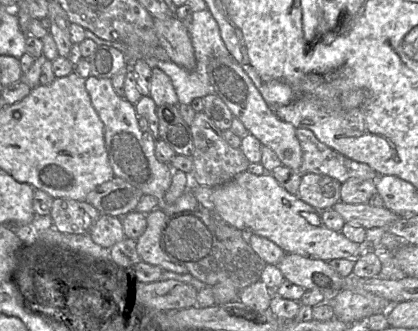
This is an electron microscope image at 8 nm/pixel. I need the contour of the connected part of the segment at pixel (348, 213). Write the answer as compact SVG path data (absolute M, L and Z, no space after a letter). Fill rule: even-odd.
M341 200L332 207L344 220L354 225L360 225L367 231L385 228L399 217L385 207L373 207L368 203L348 204Z

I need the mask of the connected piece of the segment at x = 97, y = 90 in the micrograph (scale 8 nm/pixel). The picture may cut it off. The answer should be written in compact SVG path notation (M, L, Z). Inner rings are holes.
M90 75L85 80L85 87L92 106L104 124L105 147L114 176L130 183L144 195L152 195L162 200L171 185L170 164L160 162L156 158L156 140L148 124L147 128L140 125L135 105L116 94L111 79Z

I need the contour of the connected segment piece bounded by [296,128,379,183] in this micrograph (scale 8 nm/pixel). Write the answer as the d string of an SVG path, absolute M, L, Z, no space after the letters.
M296 128L296 136L302 150L300 173L330 176L340 183L351 178L376 181L379 176L371 167L349 159L328 147L307 128Z

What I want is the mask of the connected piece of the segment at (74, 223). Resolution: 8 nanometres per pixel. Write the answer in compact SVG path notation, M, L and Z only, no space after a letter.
M61 197L54 198L49 215L58 231L87 234L102 214L86 201Z

